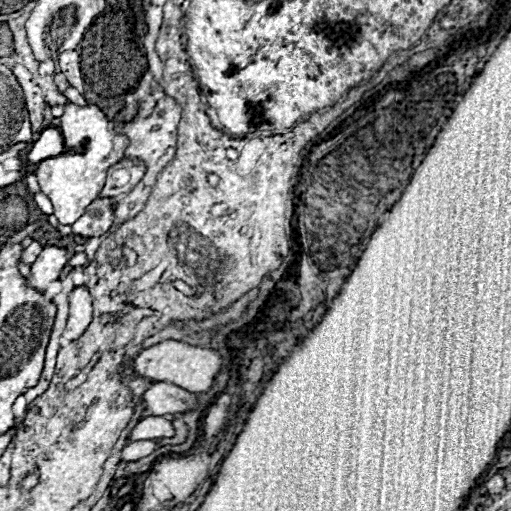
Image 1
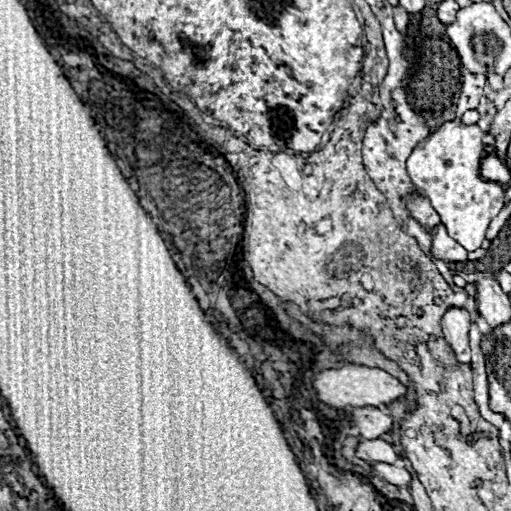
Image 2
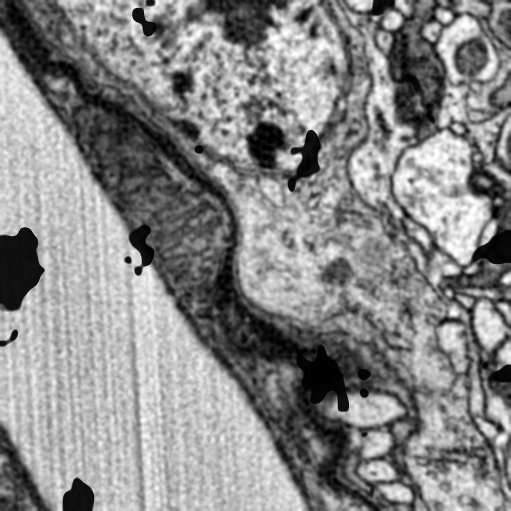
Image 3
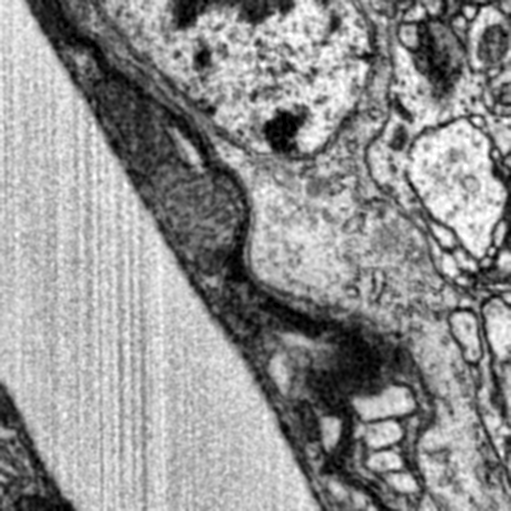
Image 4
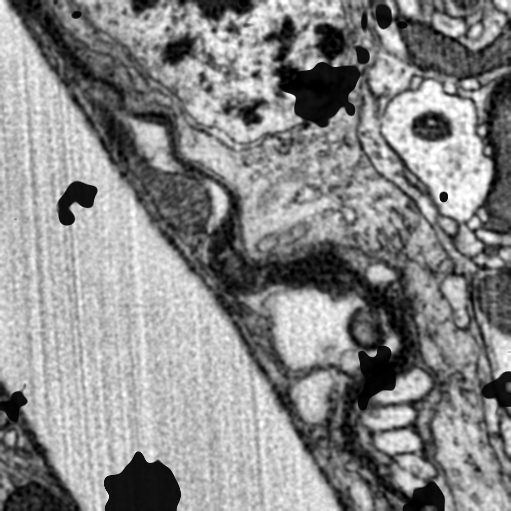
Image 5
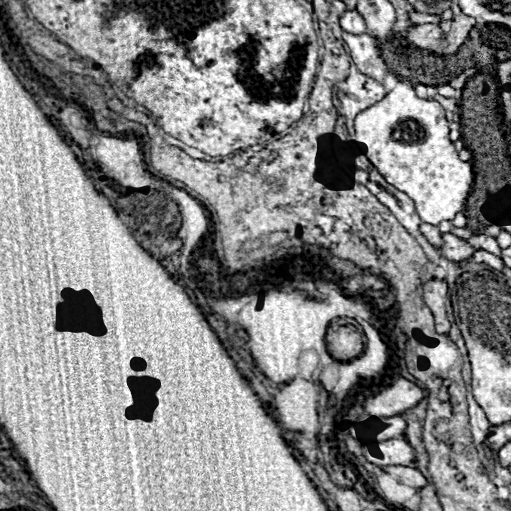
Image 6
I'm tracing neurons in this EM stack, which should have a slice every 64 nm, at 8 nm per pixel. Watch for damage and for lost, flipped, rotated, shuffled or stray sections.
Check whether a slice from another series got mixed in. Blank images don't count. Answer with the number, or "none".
none

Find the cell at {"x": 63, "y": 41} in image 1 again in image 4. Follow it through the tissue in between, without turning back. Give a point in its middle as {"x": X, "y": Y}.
{"x": 490, "y": 43}

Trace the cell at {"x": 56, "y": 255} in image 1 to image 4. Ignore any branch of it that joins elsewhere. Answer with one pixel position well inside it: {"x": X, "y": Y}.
{"x": 505, "y": 329}

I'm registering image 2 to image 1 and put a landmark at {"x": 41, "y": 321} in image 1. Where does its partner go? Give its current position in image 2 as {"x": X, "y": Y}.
{"x": 488, "y": 346}

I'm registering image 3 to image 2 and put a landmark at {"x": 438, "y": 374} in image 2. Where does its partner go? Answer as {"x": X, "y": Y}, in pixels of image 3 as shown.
{"x": 431, "y": 390}

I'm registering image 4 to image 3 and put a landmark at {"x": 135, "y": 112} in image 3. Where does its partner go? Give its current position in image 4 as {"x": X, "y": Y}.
{"x": 153, "y": 89}

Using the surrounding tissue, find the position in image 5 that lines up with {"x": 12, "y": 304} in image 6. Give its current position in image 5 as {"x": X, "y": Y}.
{"x": 35, "y": 283}

